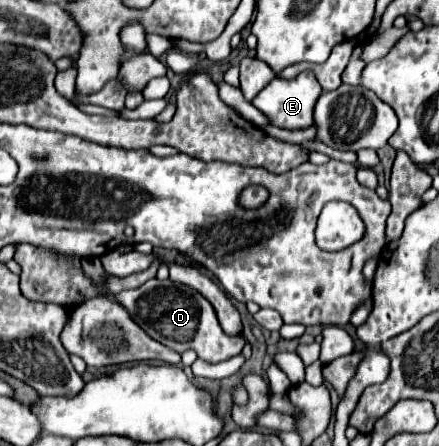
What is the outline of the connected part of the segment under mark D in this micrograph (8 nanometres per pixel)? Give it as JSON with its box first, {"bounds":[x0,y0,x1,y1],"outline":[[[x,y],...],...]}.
{"bounds":[115,279,245,363],"outline":[[[151,279],[135,291],[117,293],[115,301],[123,309],[127,309],[127,313],[133,317],[133,321],[149,337],[167,345],[169,349],[175,349],[177,353],[195,349],[199,359],[203,359],[207,363],[219,363],[233,355],[239,355],[245,345],[243,337],[231,337],[231,335],[223,333],[223,329],[215,317],[215,309],[211,309],[211,303],[199,291],[195,291],[187,285],[173,283],[171,279],[167,279],[167,281]]]}

